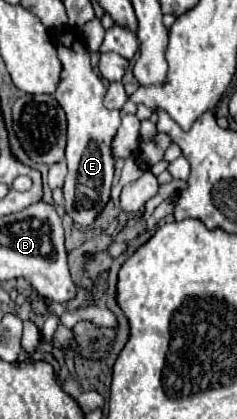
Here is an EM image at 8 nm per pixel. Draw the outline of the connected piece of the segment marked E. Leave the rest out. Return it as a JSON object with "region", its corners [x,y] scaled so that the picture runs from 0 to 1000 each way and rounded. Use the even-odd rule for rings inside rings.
{"region":[[[295,76],[245,86],[245,138],[262,153],[262,172],[228,234],[278,267],[283,286],[287,420],[270,434],[270,487],[278,511],[304,520],[304,530],[338,535],[346,544],[380,544],[439,501],[439,492],[464,482],[489,391],[473,372],[473,334],[515,282],[506,263],[456,263],[439,253],[447,210],[430,191],[388,172],[380,124],[363,119],[354,95],[329,81]]]}

